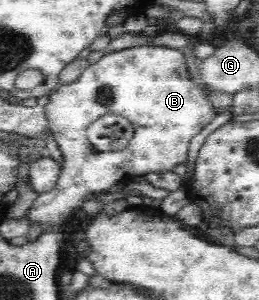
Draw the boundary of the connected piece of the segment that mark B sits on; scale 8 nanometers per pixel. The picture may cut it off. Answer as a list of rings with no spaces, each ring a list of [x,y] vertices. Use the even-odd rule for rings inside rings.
[[[136,46],[105,53],[100,60],[90,63],[76,80],[59,83],[51,90],[45,114],[48,132],[54,136],[62,154],[62,164],[59,164],[61,171],[56,186],[50,192],[39,194],[24,216],[32,230],[38,228],[43,233],[59,230],[68,218],[76,214],[85,199],[96,192],[105,191],[118,182],[125,183],[134,175],[166,172],[184,163],[192,137],[216,117],[203,92],[192,82],[183,53],[164,46]],[[104,114],[118,114],[132,123],[132,140],[122,150],[99,153],[86,136],[92,122]]]

